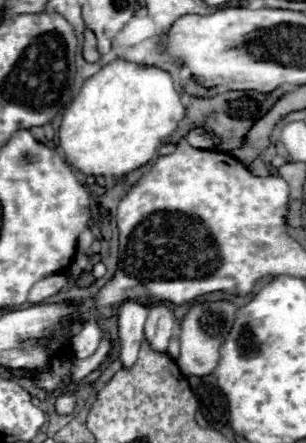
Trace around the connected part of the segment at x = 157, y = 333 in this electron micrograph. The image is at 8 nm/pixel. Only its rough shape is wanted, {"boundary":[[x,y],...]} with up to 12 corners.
{"boundary":[[166,304],[150,306],[144,338],[166,352],[176,316]]}

